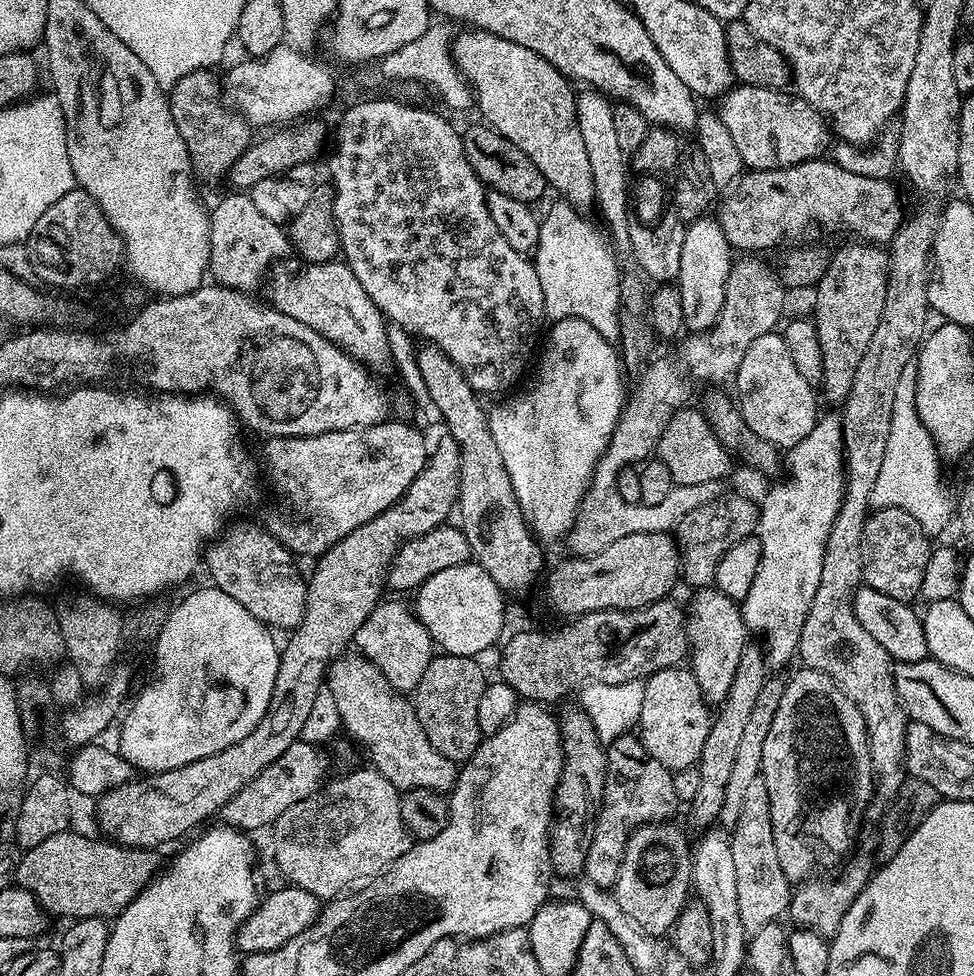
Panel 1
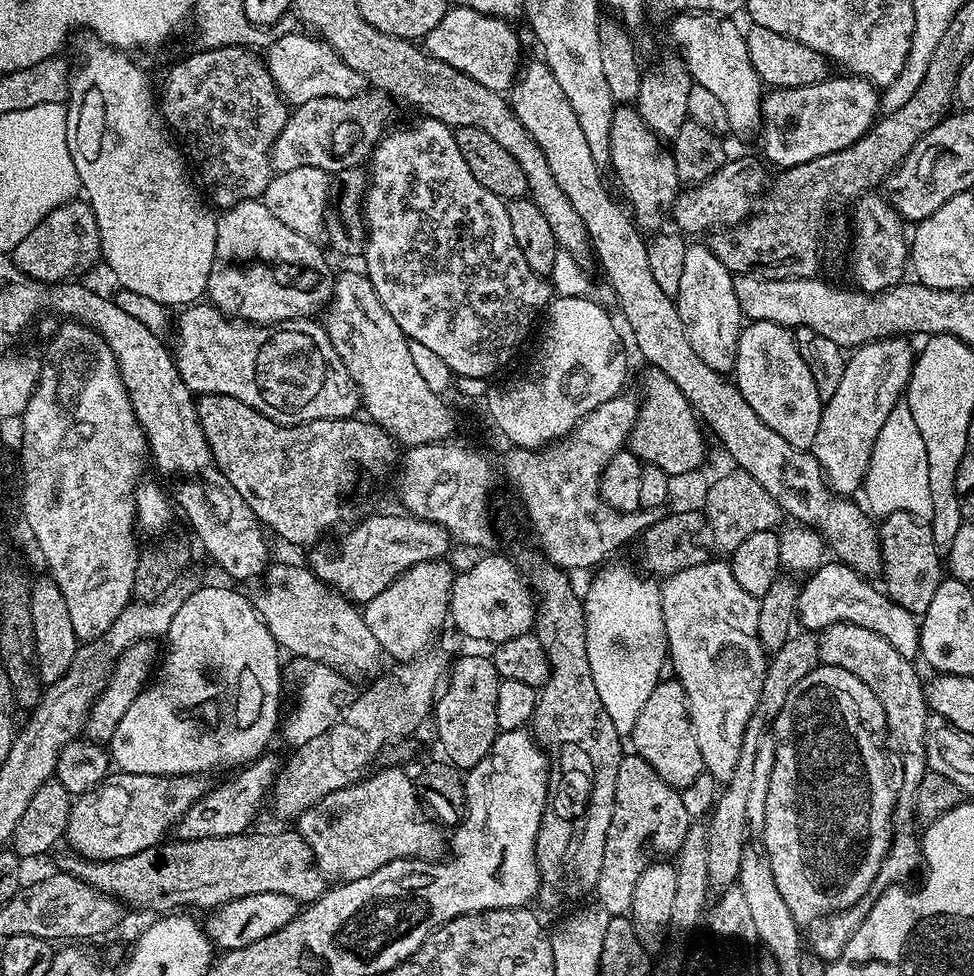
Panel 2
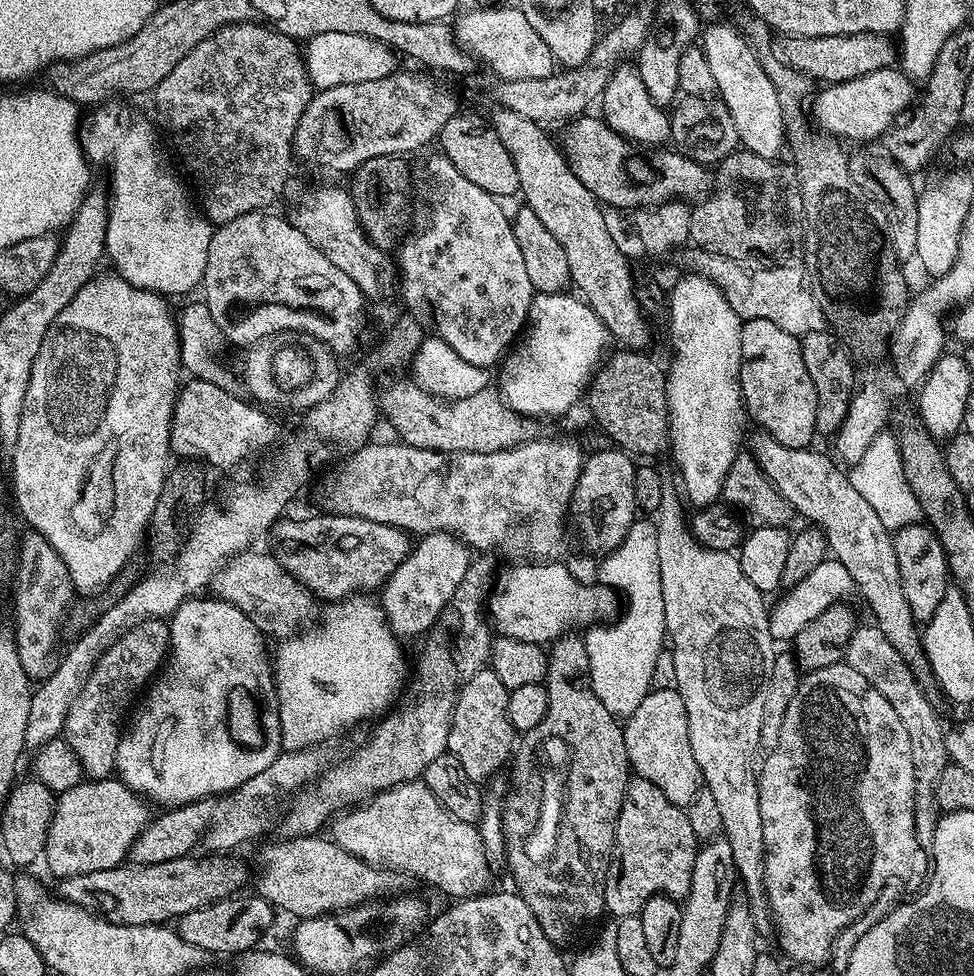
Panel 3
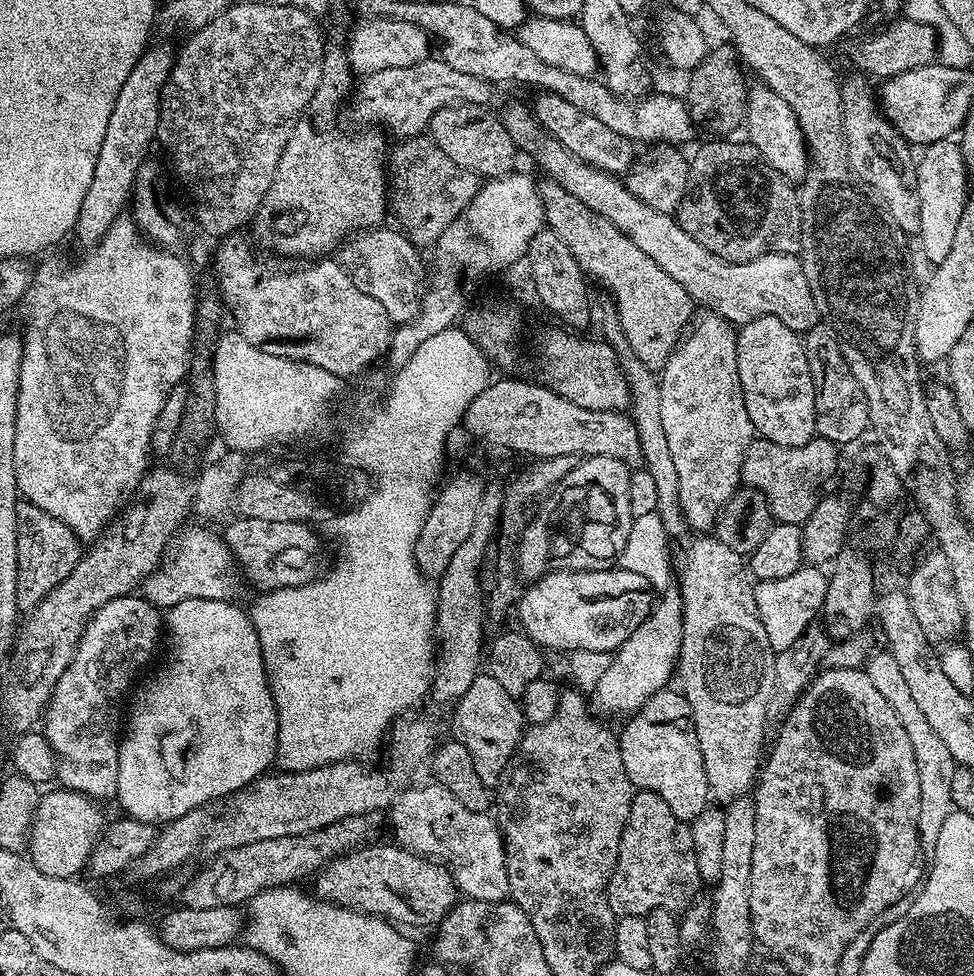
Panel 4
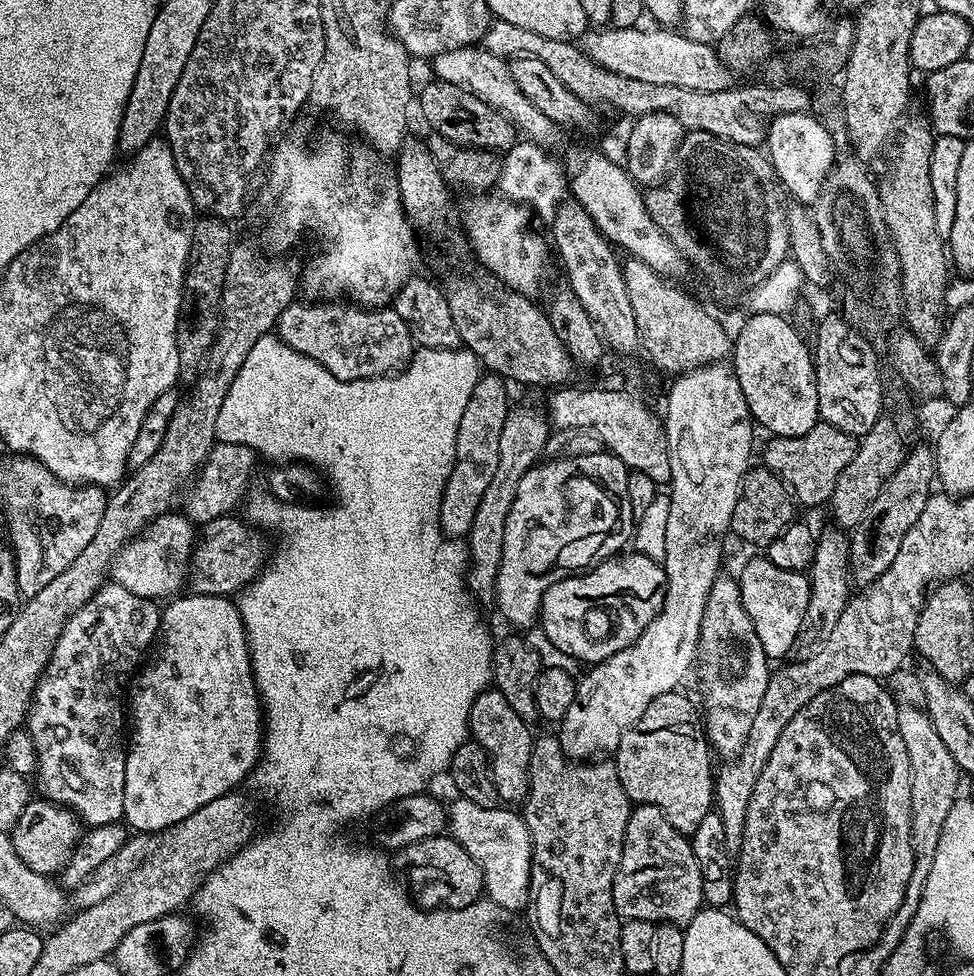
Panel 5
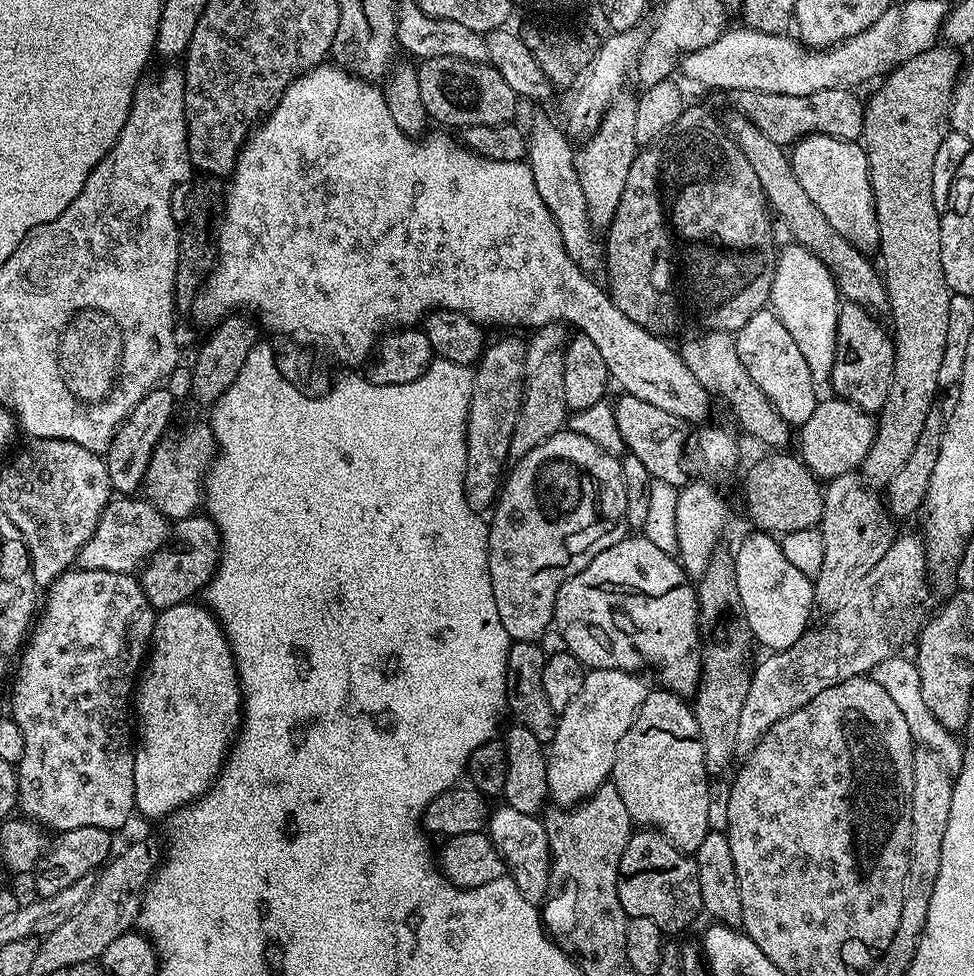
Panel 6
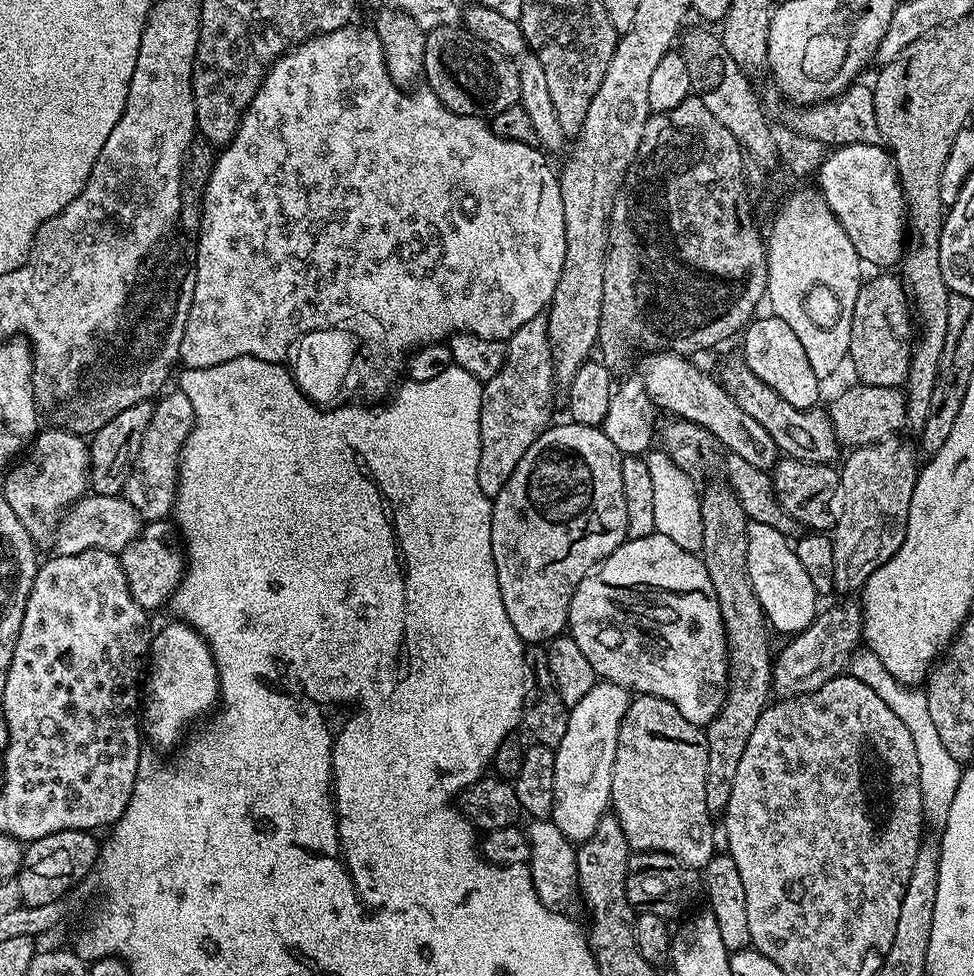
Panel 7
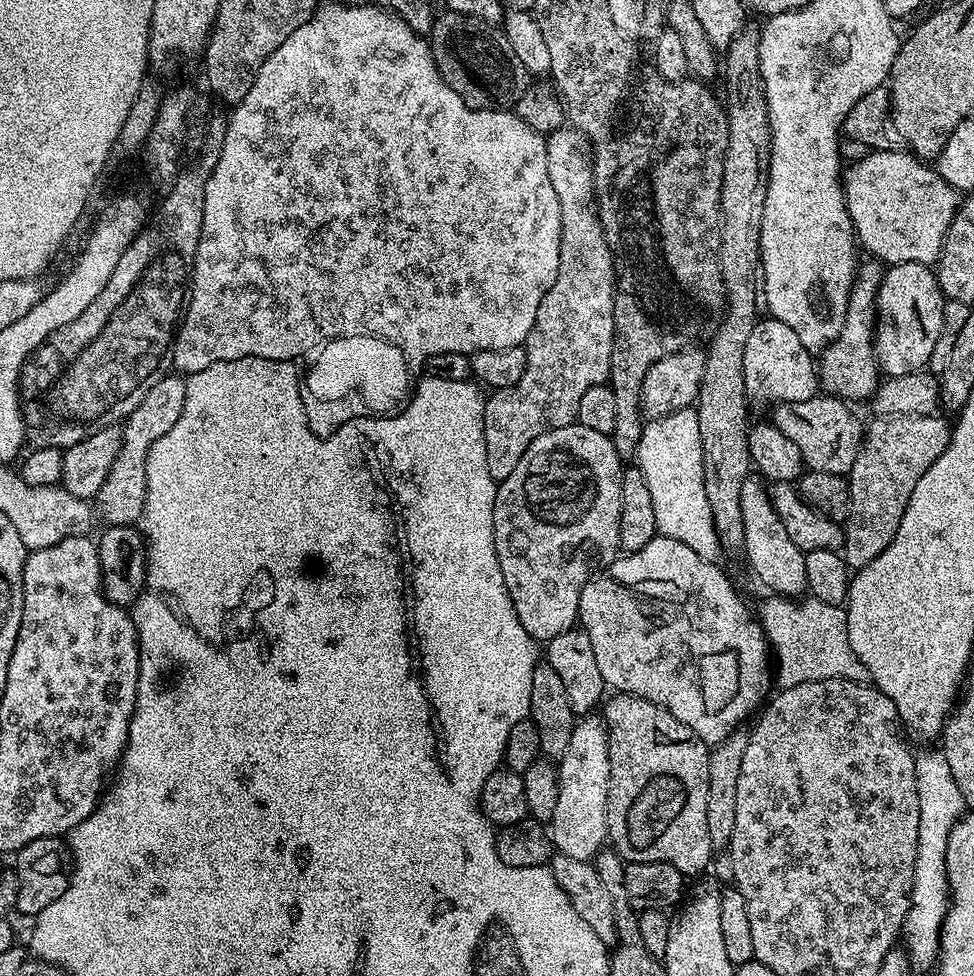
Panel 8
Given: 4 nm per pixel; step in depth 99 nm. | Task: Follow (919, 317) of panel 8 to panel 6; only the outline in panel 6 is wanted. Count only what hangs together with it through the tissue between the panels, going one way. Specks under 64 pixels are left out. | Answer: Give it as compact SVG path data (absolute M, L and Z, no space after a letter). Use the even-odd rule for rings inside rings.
M844 302L840 306L840 325L836 331L836 357L830 381L835 395L849 400L864 411L879 413L890 392L891 378L896 365L896 345L889 329L875 320L868 308Z

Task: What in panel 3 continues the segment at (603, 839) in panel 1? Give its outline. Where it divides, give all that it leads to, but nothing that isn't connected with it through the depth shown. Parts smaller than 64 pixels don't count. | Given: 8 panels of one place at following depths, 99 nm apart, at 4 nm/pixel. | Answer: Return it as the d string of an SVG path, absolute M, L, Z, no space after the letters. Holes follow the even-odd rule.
M633 779L624 795L622 810L618 814L616 846L604 883L604 907L607 915L612 915L612 918L637 915L651 896L662 895L677 902L683 901L690 890L690 878L697 851L698 841L690 826L687 811L681 805L670 802L670 798L666 798L666 794L662 794L662 790L654 786L654 782Z

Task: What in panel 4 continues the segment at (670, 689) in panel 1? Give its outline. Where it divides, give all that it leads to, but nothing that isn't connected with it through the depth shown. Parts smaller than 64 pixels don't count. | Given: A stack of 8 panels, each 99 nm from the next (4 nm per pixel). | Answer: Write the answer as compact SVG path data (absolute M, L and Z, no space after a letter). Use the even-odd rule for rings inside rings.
M665 690L654 694L638 711L627 717L628 725L619 729L618 739L622 766L626 766L626 774L637 789L658 794L679 820L690 822L704 808L709 807L710 793L706 782L706 766L702 762L702 750L698 746L696 728L692 724L692 711L686 698L679 691Z

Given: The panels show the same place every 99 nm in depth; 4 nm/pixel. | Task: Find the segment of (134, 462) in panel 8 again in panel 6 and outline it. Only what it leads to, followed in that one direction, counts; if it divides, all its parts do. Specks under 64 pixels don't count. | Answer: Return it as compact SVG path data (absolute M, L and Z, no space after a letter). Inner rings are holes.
M208 422L188 424L184 432L171 436L169 435L156 445L144 475L142 492L163 516L175 522L197 515L202 504L204 477L207 476L218 449L212 434L212 425Z

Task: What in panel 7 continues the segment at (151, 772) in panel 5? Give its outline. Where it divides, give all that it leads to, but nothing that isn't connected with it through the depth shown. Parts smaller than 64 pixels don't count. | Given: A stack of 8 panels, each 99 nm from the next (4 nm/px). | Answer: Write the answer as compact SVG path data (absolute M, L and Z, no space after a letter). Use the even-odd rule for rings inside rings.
M171 623L157 632L155 629L151 637L150 663L147 665L146 679L142 684L142 732L147 743L149 740L156 748L174 748L179 745L182 740L180 732L187 733L188 724L194 723L195 720L203 721L217 707L220 699L220 679L208 643L189 624Z

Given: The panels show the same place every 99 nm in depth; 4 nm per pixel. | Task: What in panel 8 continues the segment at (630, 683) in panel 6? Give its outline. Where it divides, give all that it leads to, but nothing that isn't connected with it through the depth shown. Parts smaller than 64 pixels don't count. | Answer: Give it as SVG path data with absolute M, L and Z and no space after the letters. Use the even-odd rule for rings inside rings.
M599 715L577 719L570 746L559 757L558 807L550 821L552 847L561 856L595 861L608 840L608 787L610 786L610 750L608 729Z

